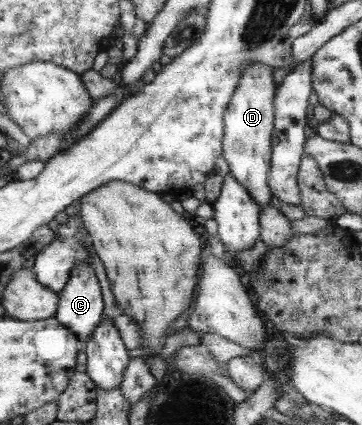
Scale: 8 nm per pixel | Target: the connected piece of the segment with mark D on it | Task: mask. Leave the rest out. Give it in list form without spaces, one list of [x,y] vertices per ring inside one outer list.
[[[252,63],[244,70],[239,79],[238,89],[227,106],[226,133],[223,135],[223,158],[228,162],[229,173],[251,195],[251,198],[260,206],[270,203],[274,193],[270,186],[271,156],[274,154],[275,131],[275,93],[278,89],[274,78],[274,67]]]

